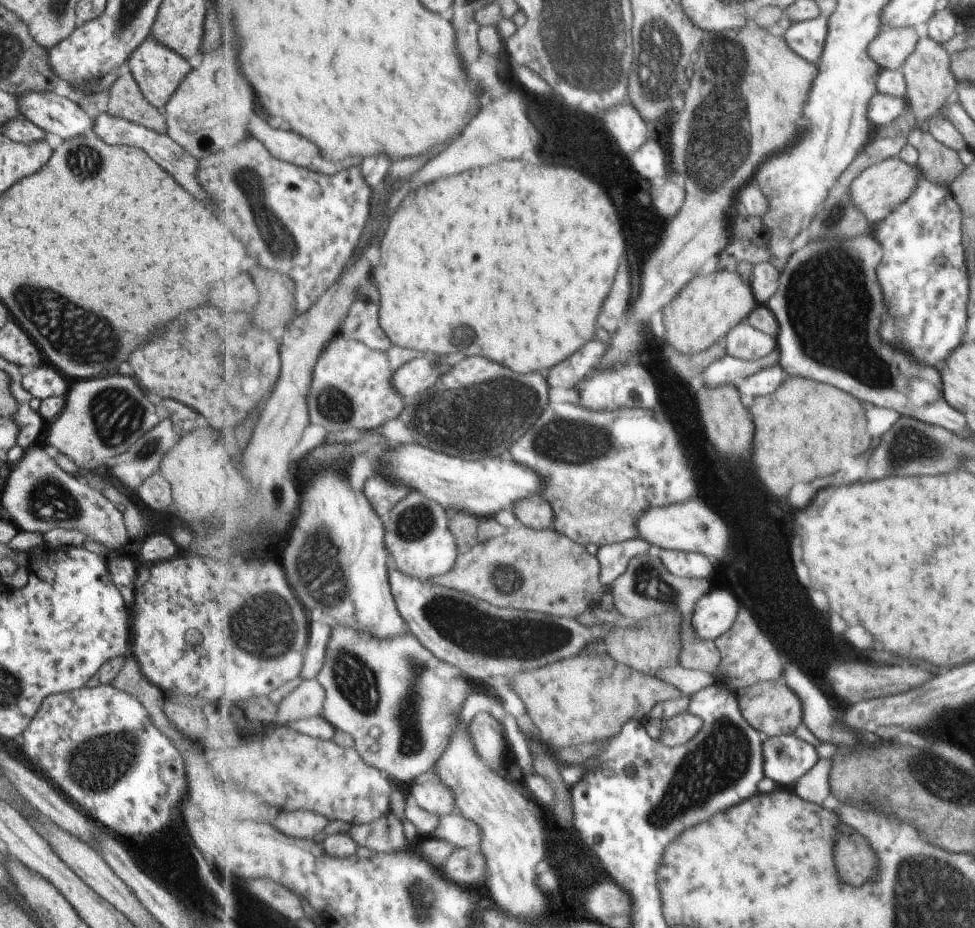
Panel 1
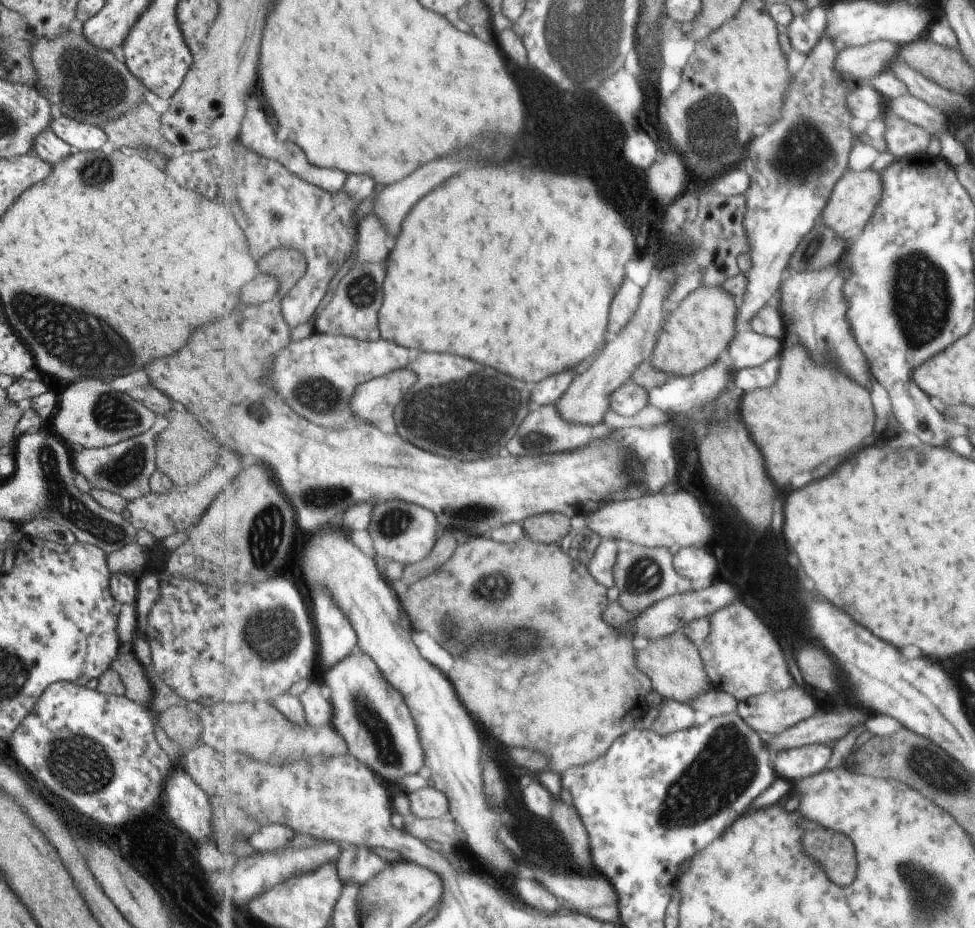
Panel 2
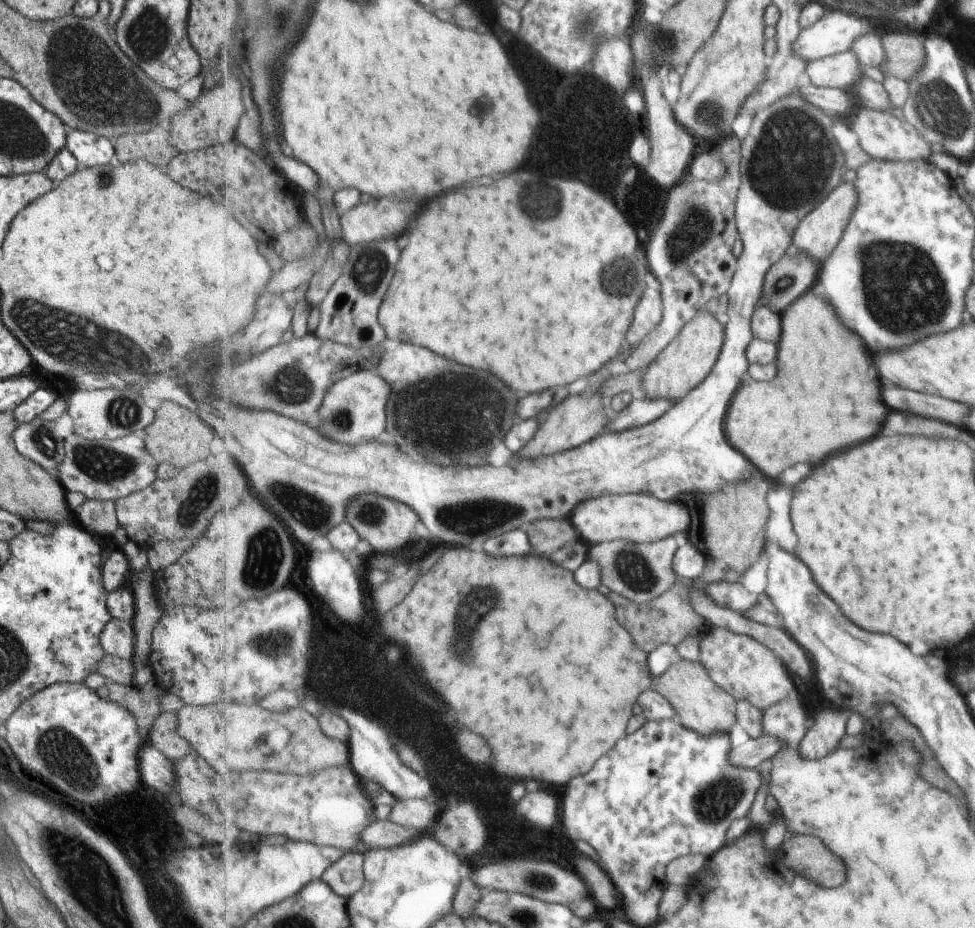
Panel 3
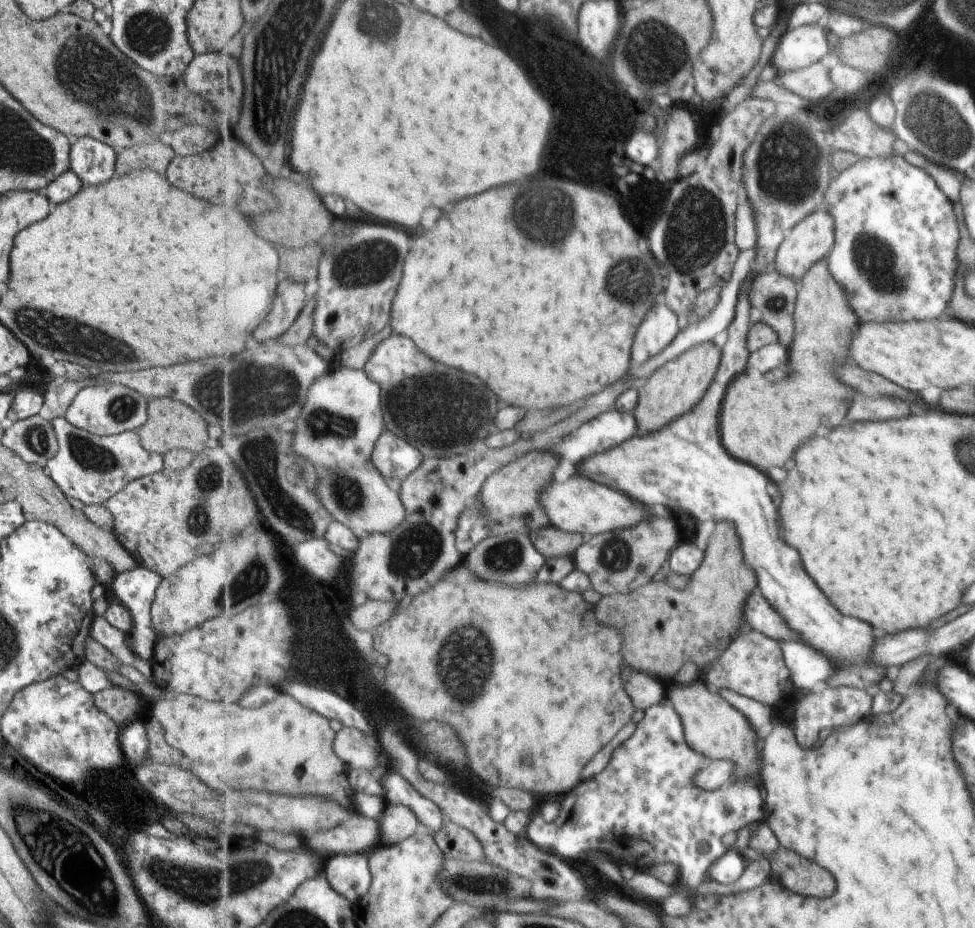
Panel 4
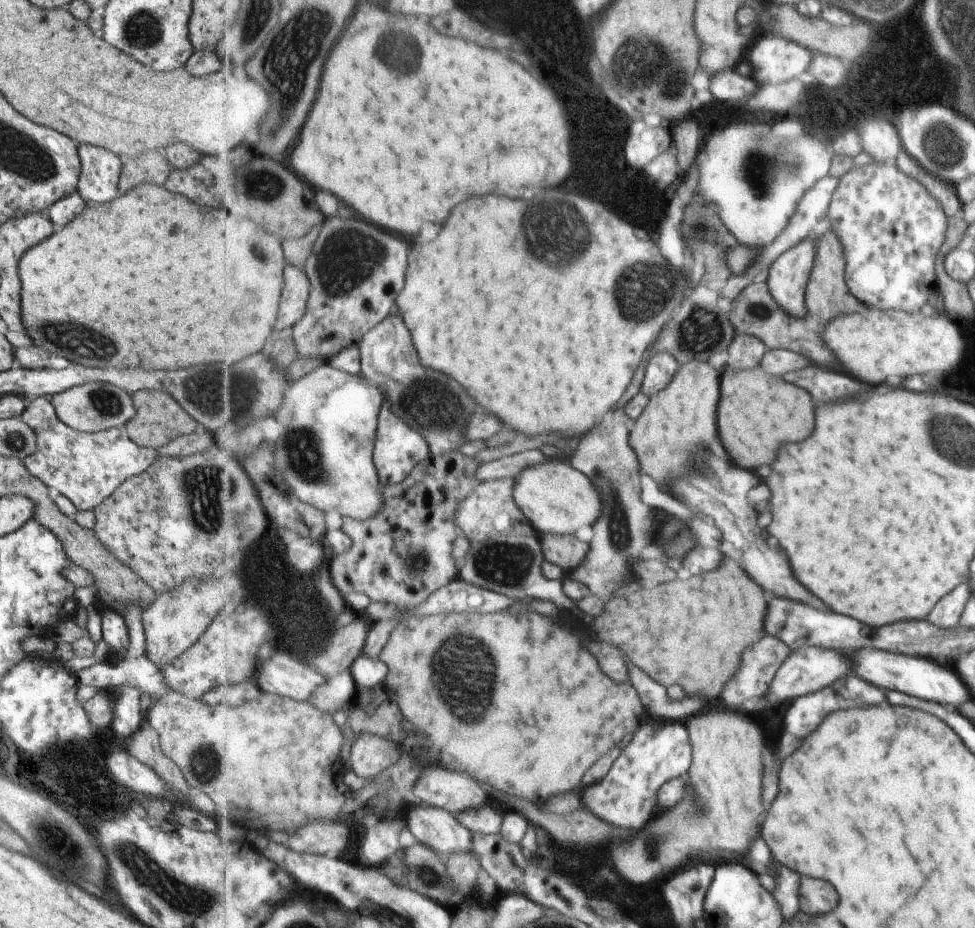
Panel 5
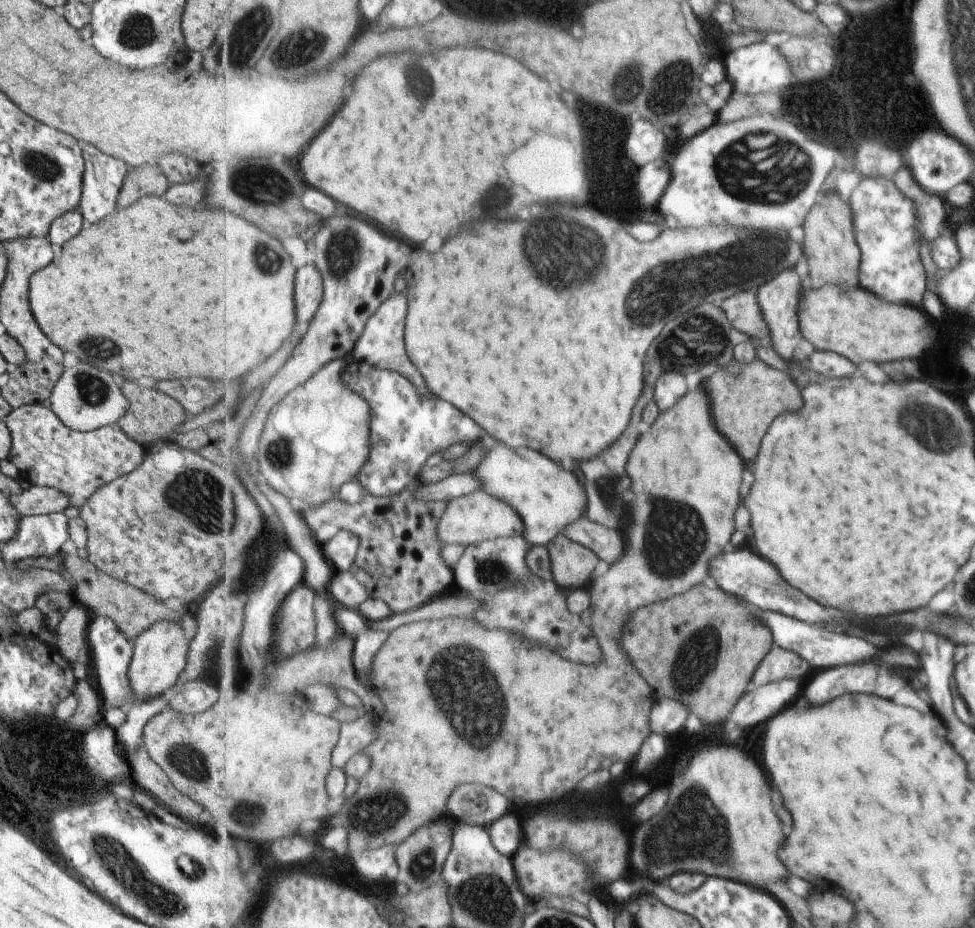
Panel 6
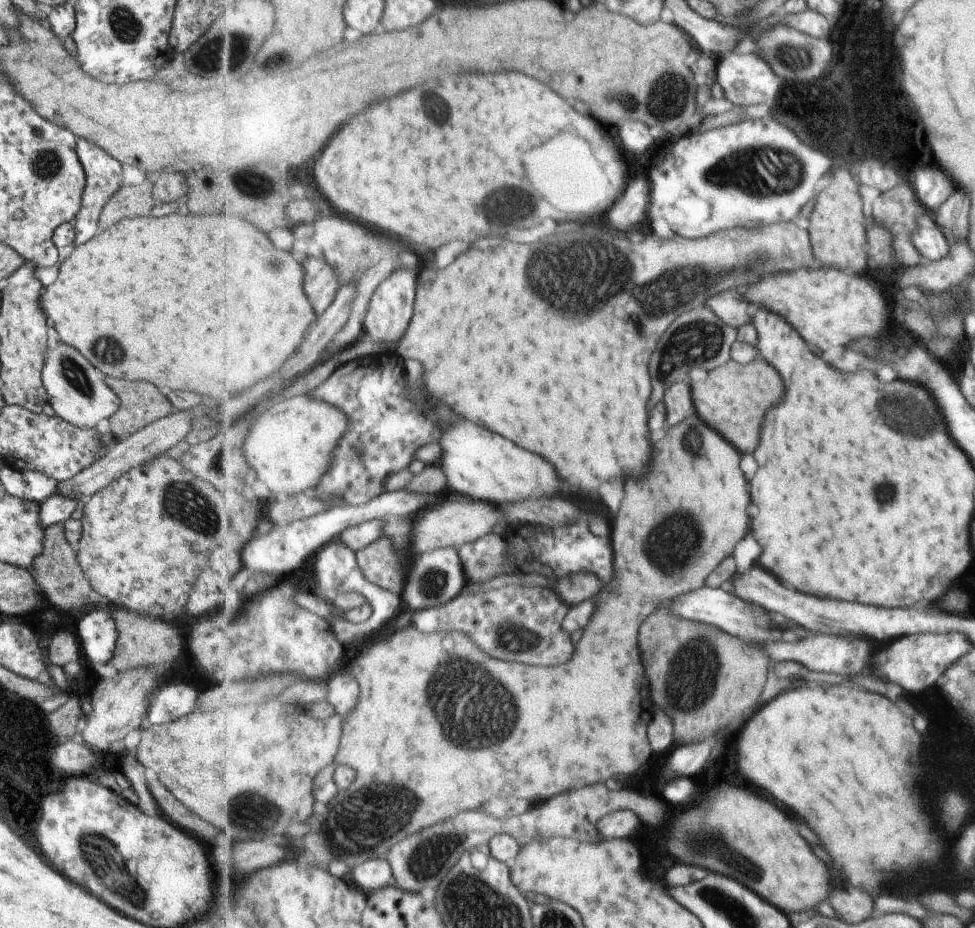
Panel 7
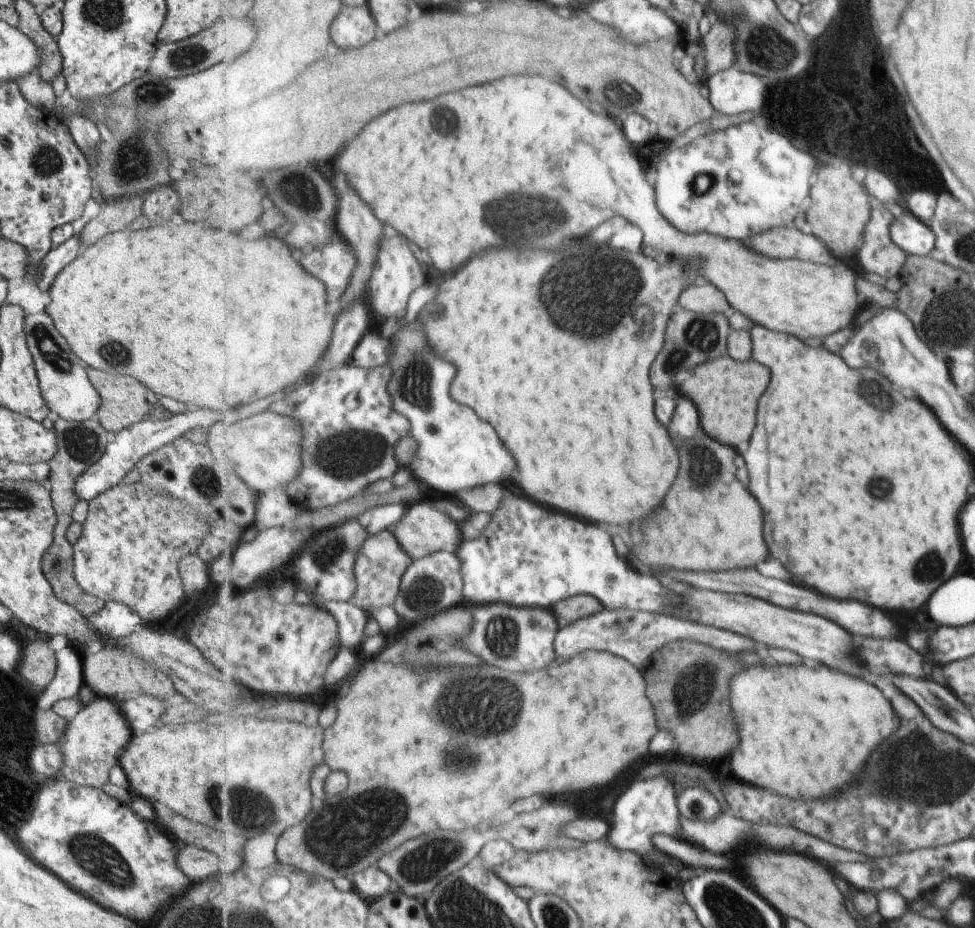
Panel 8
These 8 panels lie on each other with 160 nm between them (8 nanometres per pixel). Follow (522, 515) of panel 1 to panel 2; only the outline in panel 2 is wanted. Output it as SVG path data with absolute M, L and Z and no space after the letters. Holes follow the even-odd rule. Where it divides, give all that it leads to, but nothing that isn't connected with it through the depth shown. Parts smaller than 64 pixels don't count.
M559 513L531 516L523 526L533 541L545 544L560 543L572 530L571 518Z

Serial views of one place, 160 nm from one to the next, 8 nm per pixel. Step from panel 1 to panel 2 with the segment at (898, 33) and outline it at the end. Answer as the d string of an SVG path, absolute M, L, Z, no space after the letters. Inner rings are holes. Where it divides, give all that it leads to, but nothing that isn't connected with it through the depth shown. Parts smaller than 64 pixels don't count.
M881 40L846 48L837 56L835 70L839 70L839 74L844 78L858 85L869 85L877 74L887 70L889 62L897 56L899 44L899 42Z

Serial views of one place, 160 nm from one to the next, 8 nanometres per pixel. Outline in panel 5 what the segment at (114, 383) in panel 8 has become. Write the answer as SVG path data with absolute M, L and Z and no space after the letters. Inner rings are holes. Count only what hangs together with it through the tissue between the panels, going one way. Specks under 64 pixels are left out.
M140 389L131 393L130 397L135 415L125 422L123 429L127 437L137 446L159 450L177 436L186 436L200 429L197 423L179 407L179 404L163 392Z

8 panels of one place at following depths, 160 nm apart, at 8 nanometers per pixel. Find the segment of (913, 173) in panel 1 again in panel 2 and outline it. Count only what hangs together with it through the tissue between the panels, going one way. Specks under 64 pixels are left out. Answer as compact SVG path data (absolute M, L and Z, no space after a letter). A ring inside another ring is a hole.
M868 169L860 173L848 171L844 179L836 185L829 203L821 214L821 222L825 226L833 228L847 242L856 240L865 232L867 222L871 220L875 208L881 203L881 196L883 196L883 178L881 178L880 172Z

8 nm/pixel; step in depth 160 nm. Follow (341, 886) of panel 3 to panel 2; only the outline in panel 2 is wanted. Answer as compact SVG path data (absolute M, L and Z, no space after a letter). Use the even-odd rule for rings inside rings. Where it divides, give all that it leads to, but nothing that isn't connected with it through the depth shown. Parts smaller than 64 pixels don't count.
M344 844L345 852L337 864L339 868L339 878L343 886L356 884L362 886L371 878L376 878L377 874L387 866L387 860L377 856L371 846L353 846Z

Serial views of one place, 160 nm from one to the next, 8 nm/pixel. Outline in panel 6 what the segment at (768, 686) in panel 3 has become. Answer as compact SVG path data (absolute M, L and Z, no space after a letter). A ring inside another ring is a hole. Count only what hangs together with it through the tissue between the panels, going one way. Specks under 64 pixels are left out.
M775 642L760 666L756 668L750 680L749 689L781 679L805 676L809 670L811 670L811 664L805 658Z

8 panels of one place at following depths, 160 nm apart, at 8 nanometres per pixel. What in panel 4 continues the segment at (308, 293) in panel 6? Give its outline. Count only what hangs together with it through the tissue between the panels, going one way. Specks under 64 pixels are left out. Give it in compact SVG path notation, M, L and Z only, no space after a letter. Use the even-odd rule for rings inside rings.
M285 278L278 284L273 310L269 312L265 324L261 326L261 330L267 332L271 338L279 340L296 324L306 306L304 285L291 278Z

